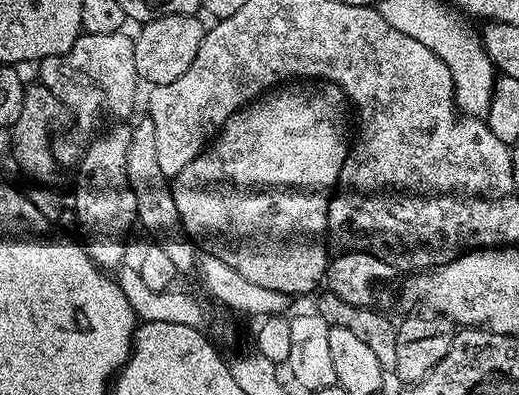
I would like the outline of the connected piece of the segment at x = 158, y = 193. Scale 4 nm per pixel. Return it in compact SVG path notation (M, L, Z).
M146 116L136 125L132 125L129 150L126 157L126 171L128 184L137 198L138 225L147 229L147 234L152 243L165 250L166 255L173 260L174 267L180 275L187 274L196 269L197 246L185 233L181 224L181 216L177 212L177 204L173 201L171 182L161 172L157 157L157 139L153 133L153 120Z

